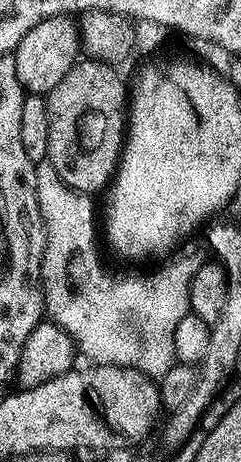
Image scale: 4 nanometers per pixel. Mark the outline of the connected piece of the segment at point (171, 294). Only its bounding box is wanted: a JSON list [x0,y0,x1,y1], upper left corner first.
[35,158,205,380]

